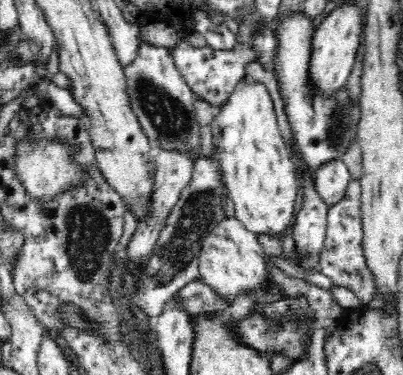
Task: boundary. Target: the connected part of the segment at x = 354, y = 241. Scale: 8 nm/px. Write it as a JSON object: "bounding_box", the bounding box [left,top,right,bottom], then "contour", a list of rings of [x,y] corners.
{"bounding_box":[318,178,376,305],"contour":[[[351,178],[348,189],[339,203],[329,207],[325,238],[319,249],[318,270],[328,276],[334,285],[348,287],[366,305],[376,296],[376,276],[364,256],[364,232],[361,217],[361,183]]]}

